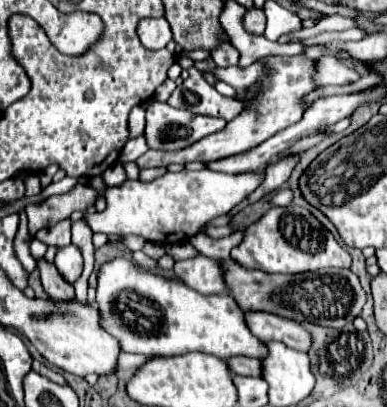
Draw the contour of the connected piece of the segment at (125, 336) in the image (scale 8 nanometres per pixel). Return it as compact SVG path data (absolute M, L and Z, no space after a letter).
M115 257L99 267L95 303L101 313L101 327L119 341L119 347L125 353L183 355L189 351L201 351L201 353L215 355L219 359L229 359L231 355L261 359L265 355L265 345L245 327L243 311L241 307L237 307L233 297L201 295L177 279L165 279L161 275L147 273L139 269L131 259L125 259L125 257Z

